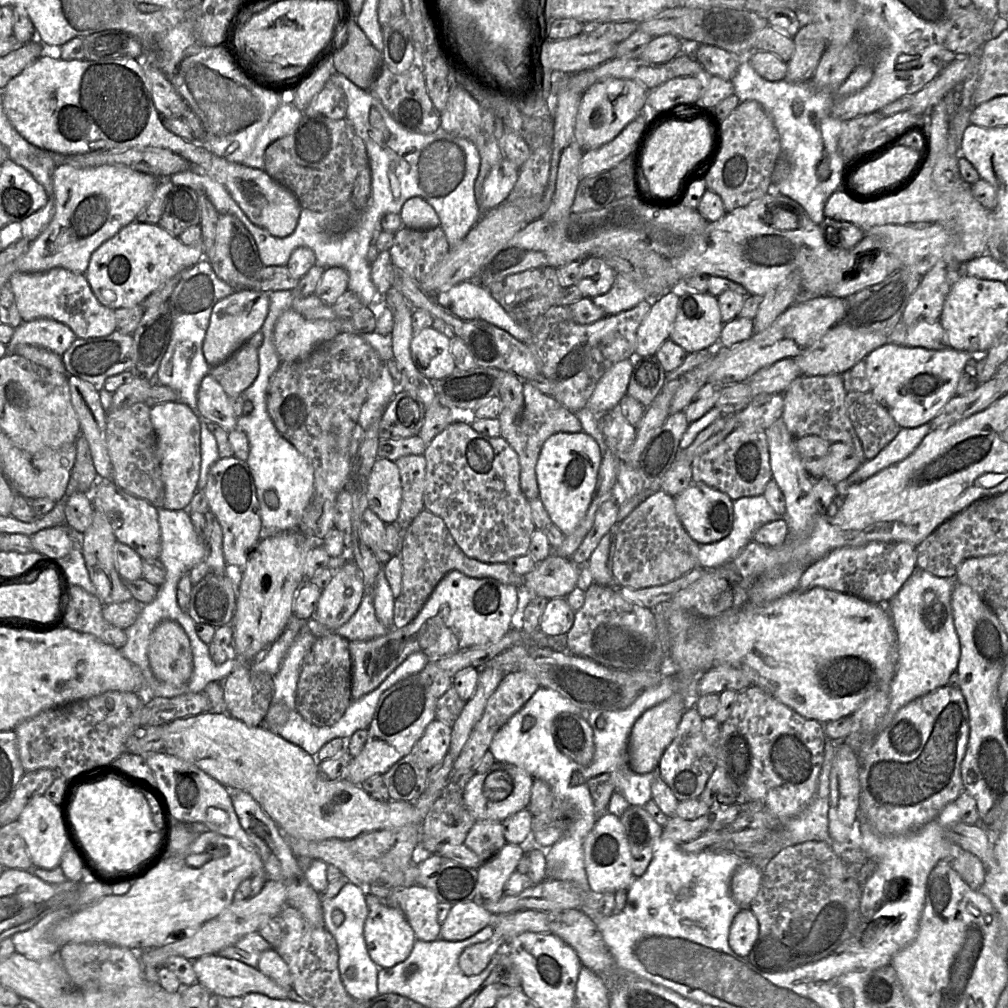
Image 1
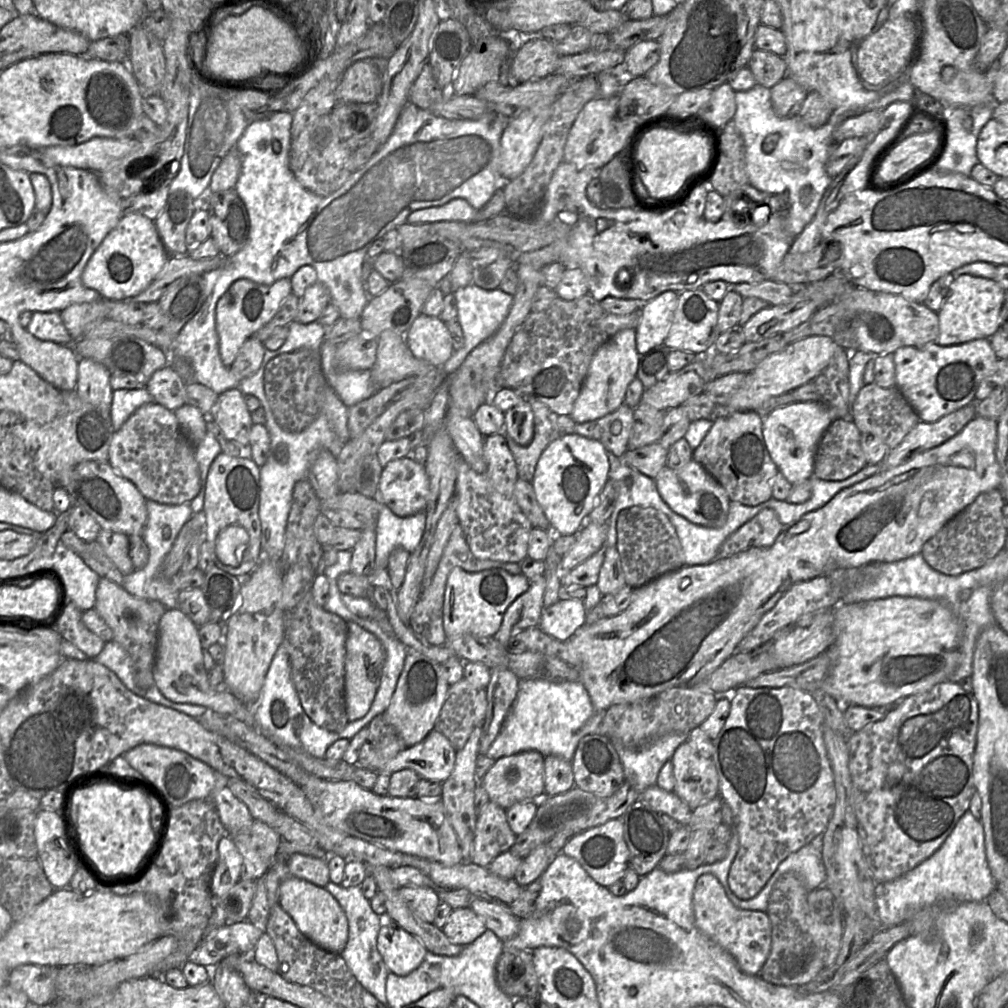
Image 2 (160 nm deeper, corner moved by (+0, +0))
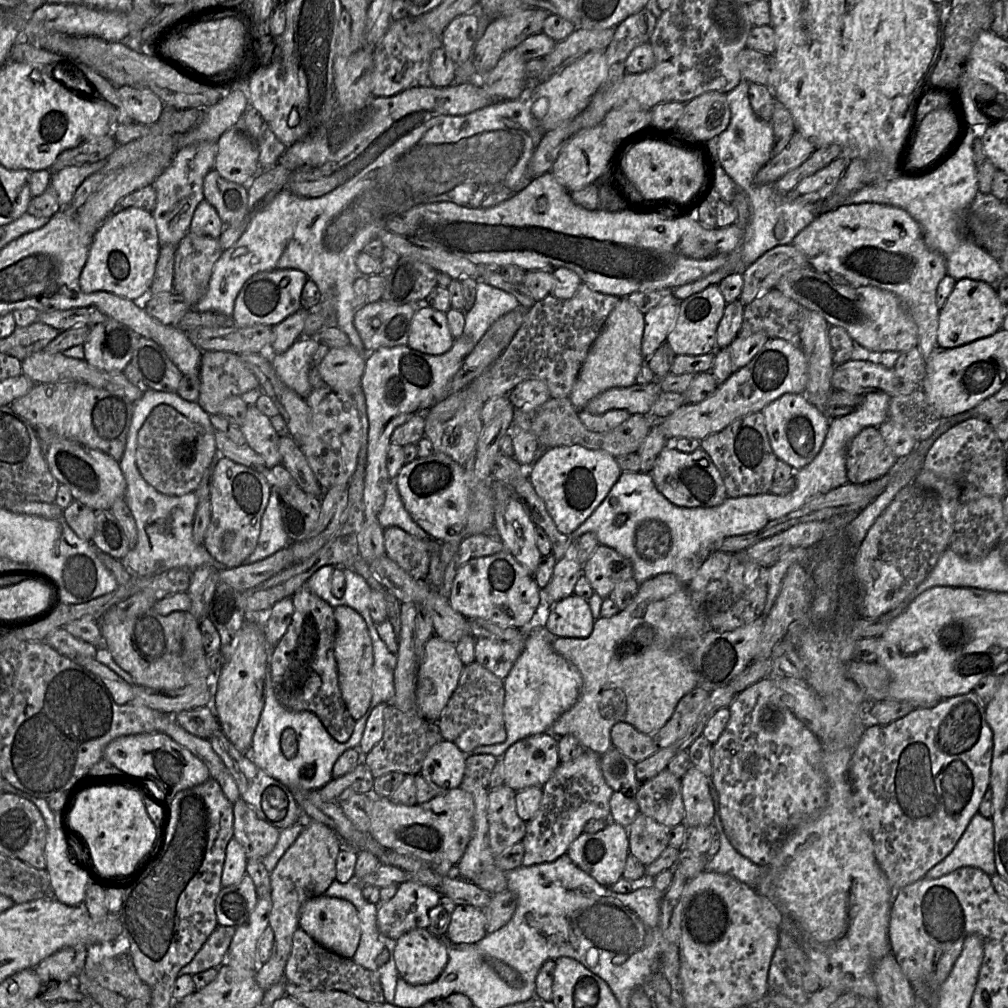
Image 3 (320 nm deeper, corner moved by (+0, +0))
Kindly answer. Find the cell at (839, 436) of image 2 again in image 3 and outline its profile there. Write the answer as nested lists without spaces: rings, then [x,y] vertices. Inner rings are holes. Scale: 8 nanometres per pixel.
[[[866,427],[847,445],[847,480],[852,484],[876,480],[888,473],[896,461],[897,457],[884,441],[879,429]]]

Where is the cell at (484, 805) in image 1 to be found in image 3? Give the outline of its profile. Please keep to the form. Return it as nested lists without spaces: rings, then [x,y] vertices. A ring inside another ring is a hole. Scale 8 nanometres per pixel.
[[[550,733],[526,737],[502,757],[504,783],[516,792],[543,787],[560,764],[558,738]]]

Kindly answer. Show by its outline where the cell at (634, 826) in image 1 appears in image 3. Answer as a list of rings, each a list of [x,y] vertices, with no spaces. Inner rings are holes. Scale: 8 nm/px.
[[[642,813],[626,829],[629,853],[645,866],[654,862],[669,845],[669,829]]]

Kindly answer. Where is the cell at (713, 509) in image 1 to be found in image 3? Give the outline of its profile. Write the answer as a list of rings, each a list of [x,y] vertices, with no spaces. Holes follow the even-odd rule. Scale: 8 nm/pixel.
[[[667,445],[657,457],[650,472],[658,491],[672,504],[680,507],[715,507],[728,497],[722,477],[711,457],[701,447],[692,453]]]

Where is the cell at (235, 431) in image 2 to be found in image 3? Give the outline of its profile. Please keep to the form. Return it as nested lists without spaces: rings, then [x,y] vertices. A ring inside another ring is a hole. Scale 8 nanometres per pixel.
[[[248,405],[244,421],[239,426],[247,444],[270,465],[281,464],[278,450],[279,435],[273,428],[270,418],[256,406]]]

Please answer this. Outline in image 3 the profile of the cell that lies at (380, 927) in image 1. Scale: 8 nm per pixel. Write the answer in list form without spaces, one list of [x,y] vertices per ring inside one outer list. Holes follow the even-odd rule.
[[[414,929],[396,940],[394,961],[400,978],[411,985],[429,984],[435,981],[448,962],[449,942],[445,937],[436,937],[428,929]]]

